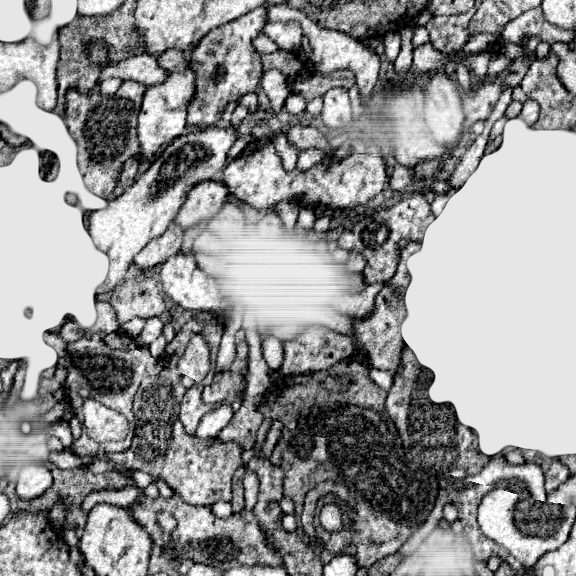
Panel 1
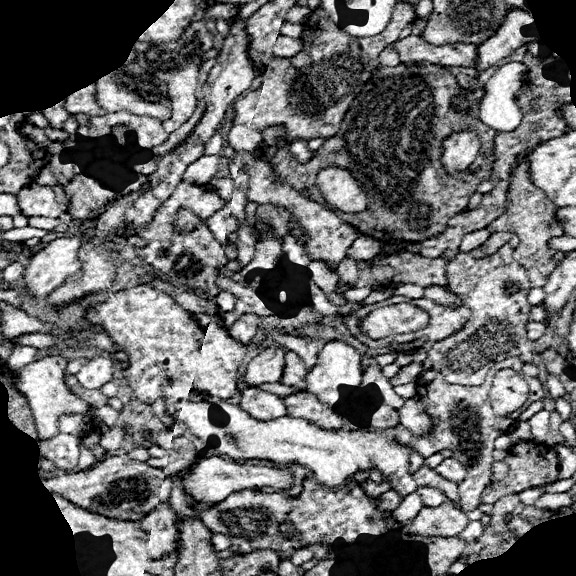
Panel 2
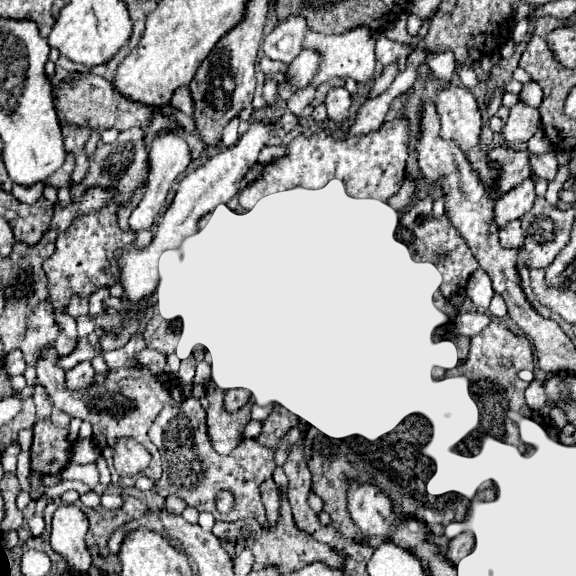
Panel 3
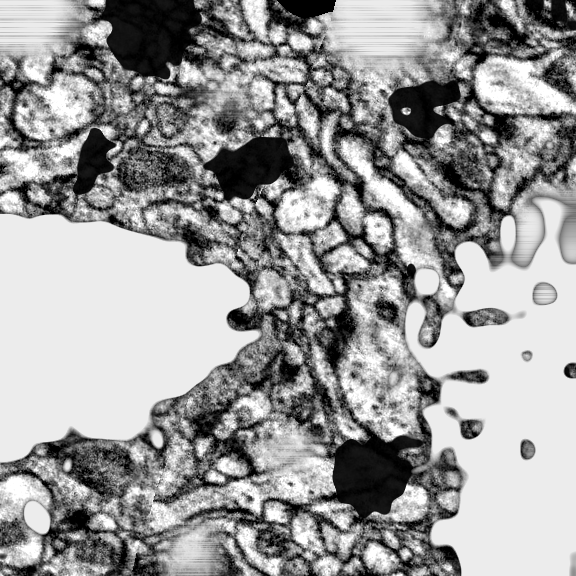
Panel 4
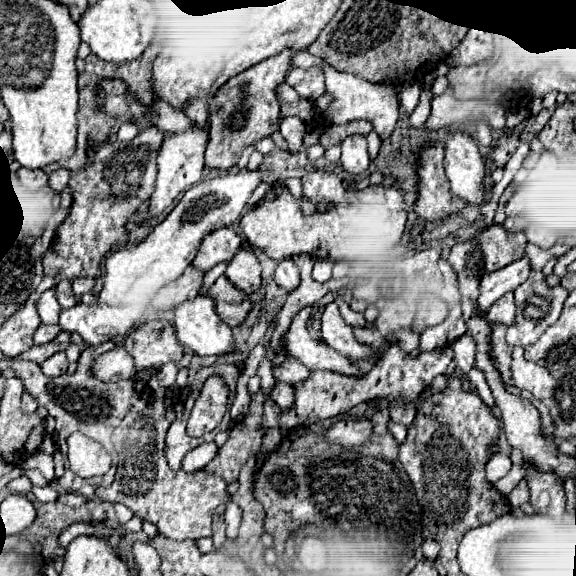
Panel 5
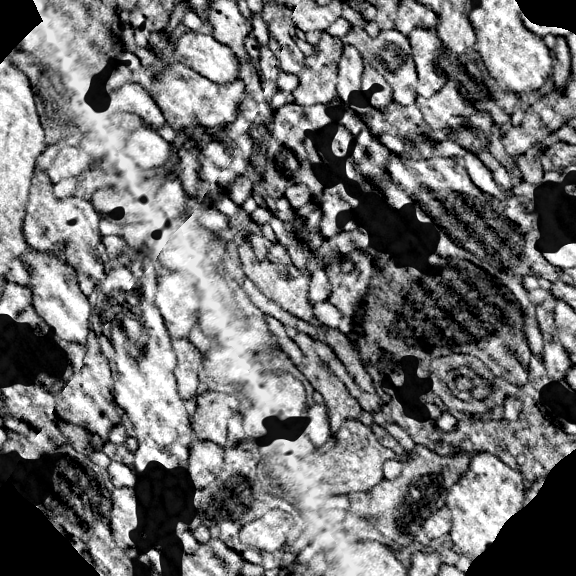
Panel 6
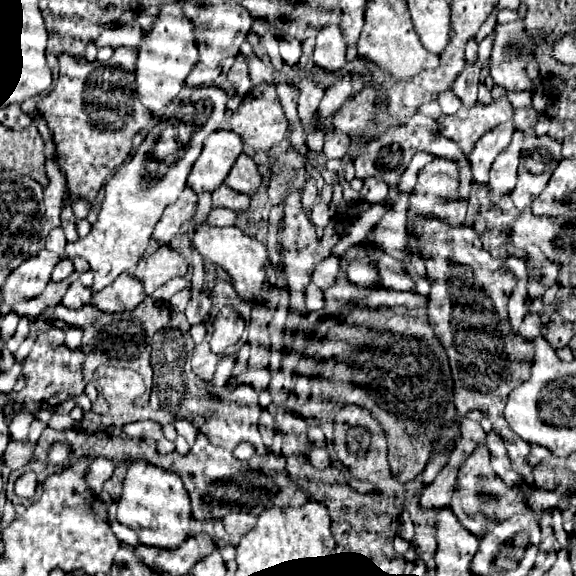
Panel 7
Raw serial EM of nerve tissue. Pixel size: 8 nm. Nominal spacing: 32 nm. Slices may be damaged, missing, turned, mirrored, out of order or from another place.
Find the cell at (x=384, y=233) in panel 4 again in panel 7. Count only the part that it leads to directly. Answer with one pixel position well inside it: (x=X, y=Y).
(x=221, y=149)

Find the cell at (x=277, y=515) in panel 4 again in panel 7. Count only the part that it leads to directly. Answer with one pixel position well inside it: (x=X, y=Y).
(x=503, y=177)

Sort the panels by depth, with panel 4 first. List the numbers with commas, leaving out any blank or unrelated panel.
4, 3, 2, 5, 1, 6, 7

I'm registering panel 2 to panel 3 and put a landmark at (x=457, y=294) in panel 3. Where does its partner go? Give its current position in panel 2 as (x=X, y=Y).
(x=216, y=190)

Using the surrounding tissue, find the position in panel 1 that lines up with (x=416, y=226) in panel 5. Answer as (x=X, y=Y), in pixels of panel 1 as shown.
(x=399, y=176)

